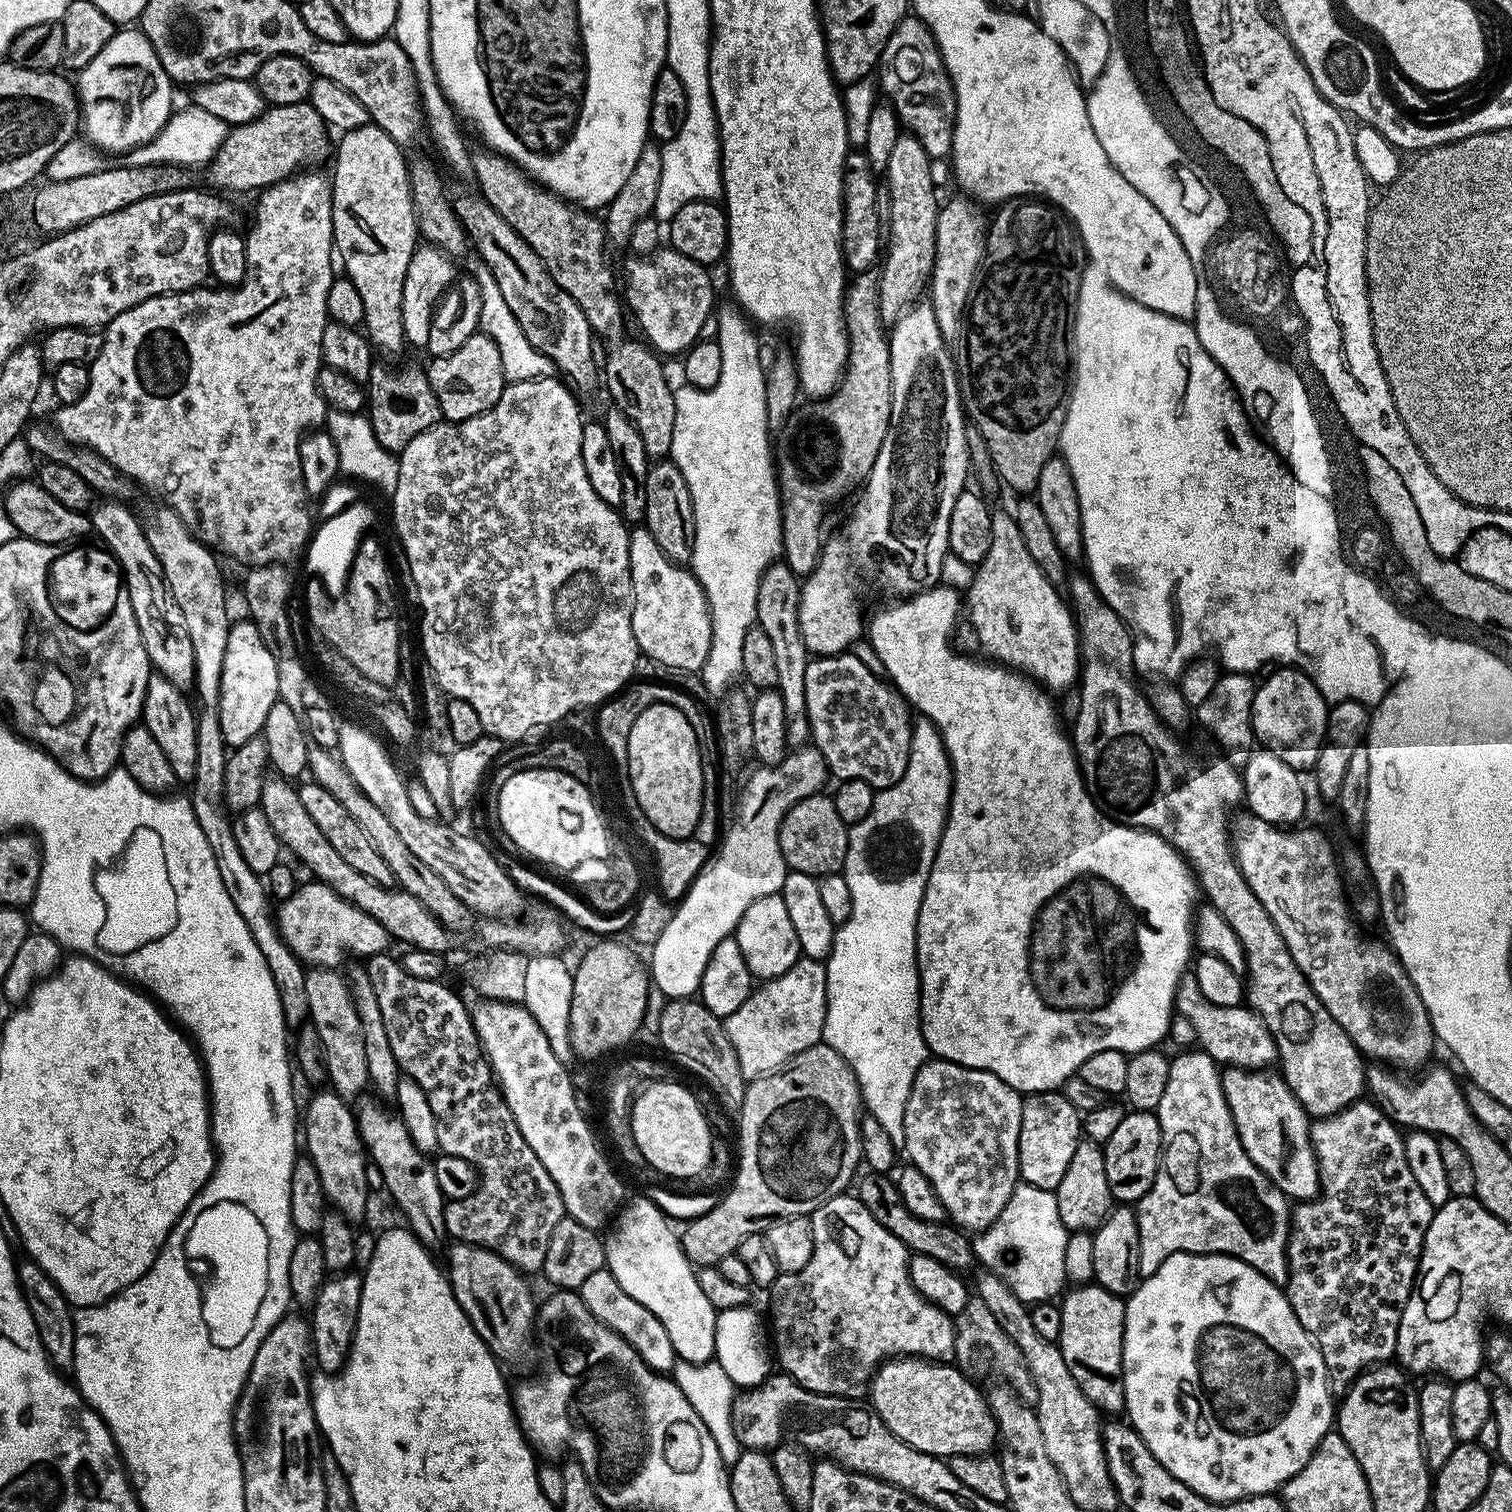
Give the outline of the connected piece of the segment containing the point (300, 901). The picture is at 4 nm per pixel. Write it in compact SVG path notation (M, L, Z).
M319 882L301 883L296 891L275 909L276 929L293 954L305 965L336 968L340 952L353 952L367 958L385 951L390 935L370 914L344 900L330 886Z

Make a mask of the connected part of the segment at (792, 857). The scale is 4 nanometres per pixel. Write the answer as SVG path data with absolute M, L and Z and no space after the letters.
M826 794L808 796L799 800L784 816L780 824L780 849L789 869L810 874L817 878L829 876L831 872L843 873L844 859L848 849L849 825L838 818L832 796Z

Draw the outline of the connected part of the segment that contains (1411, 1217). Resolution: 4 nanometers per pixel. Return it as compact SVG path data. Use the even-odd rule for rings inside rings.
M1361 1098L1335 1112L1333 1116L1321 1116L1313 1119L1308 1126L1308 1133L1312 1139L1312 1149L1318 1162L1320 1171L1320 1191L1315 1200L1297 1203L1290 1212L1290 1227L1288 1229L1288 1282L1286 1295L1298 1322L1307 1330L1308 1335L1315 1340L1324 1359L1328 1371L1328 1382L1333 1397L1343 1397L1352 1387L1361 1372L1391 1361L1396 1354L1396 1335L1402 1318L1402 1310L1406 1306L1408 1296L1412 1292L1420 1266L1420 1251L1424 1245L1424 1235L1432 1221L1434 1206L1426 1194L1422 1194L1422 1186L1414 1179L1410 1171L1410 1162L1406 1162L1404 1136L1395 1120L1391 1120L1379 1104L1368 1098Z

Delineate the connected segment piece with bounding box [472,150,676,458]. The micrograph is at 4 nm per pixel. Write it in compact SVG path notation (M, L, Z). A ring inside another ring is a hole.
M477 151L472 157L474 184L480 187L477 188L479 195L498 214L502 214L502 218L506 218L512 229L531 246L534 254L542 258L558 287L578 302L593 333L608 343L602 384L612 395L611 403L624 411L637 427L648 457L667 457L674 442L676 392L664 377L661 357L647 343L624 336L626 308L618 295L618 280L612 277L612 268L604 253L606 237L601 217L536 183L523 168L500 152L483 151Z

